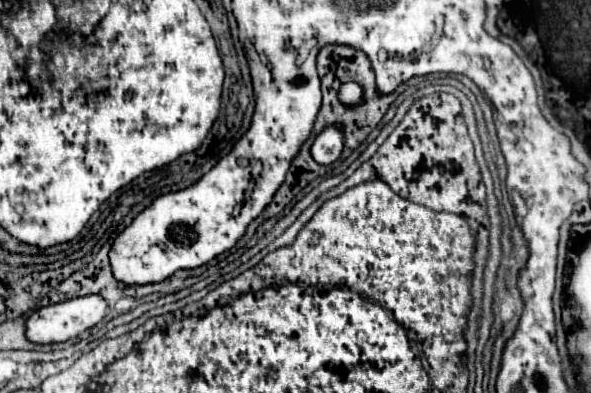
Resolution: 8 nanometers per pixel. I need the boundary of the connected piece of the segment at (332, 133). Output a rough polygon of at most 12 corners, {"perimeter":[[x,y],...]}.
{"perimeter":[[326,126],[316,136],[310,154],[328,166],[344,150],[344,130]]}

